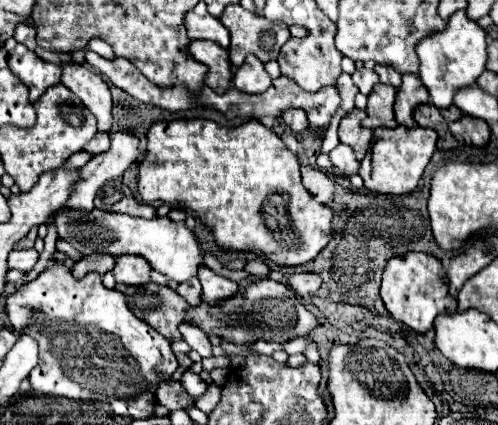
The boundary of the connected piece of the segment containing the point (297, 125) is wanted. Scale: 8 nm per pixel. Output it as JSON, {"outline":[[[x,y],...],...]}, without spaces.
{"outline":[[[292,110],[292,112],[284,112],[282,120],[294,130],[294,132],[302,132],[308,128],[308,118],[304,110]]]}

